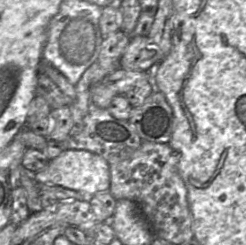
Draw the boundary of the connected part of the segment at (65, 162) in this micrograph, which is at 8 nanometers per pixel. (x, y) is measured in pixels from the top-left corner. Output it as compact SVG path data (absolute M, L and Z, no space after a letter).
M64 150L35 174L39 184L56 184L86 195L110 189L110 167L98 154L87 150Z

